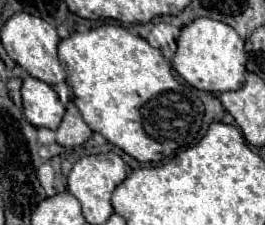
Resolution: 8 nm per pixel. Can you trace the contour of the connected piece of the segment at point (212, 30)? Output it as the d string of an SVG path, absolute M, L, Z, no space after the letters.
M195 18L191 24L181 28L181 36L177 38L177 52L173 56L173 68L191 86L195 86L199 90L207 90L207 92L239 90L245 82L245 62L247 62L247 56L245 56L243 40L229 24L213 20L213 18Z

